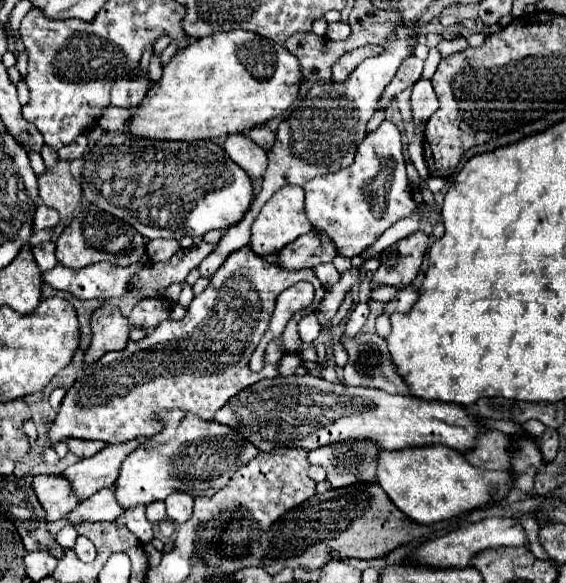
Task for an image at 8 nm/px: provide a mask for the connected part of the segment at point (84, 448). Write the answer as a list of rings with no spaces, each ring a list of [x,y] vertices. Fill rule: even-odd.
[[[74,437],[66,439],[66,443],[68,443],[68,449],[74,455],[78,455],[78,459],[92,457],[92,455],[96,455],[98,451],[102,451],[106,447],[106,443],[102,443],[102,441],[84,441],[84,439],[74,439]]]

